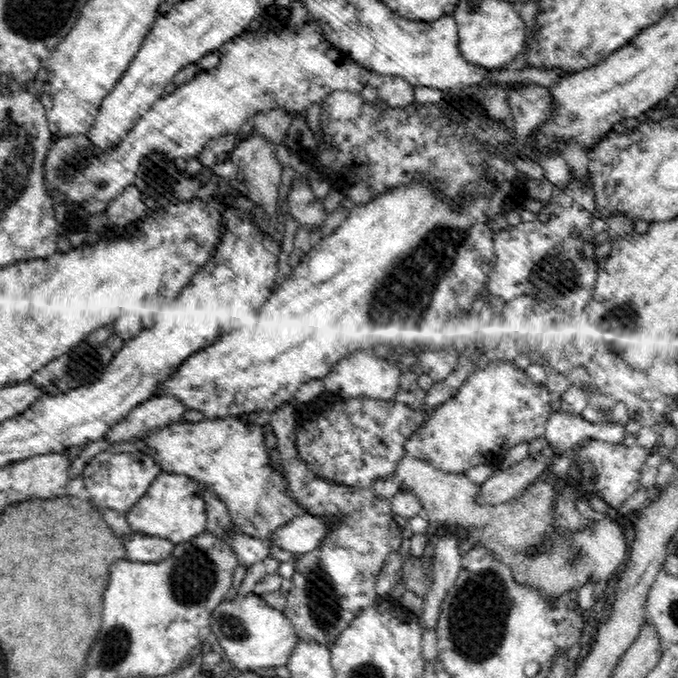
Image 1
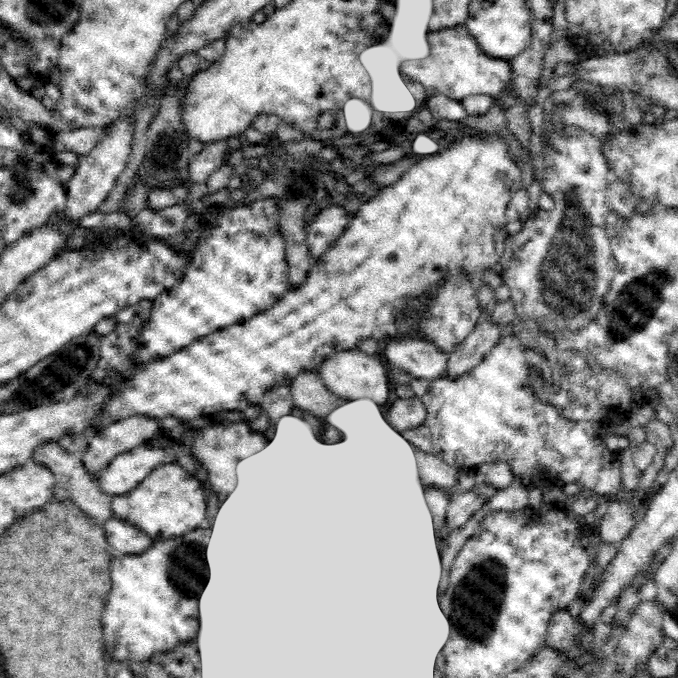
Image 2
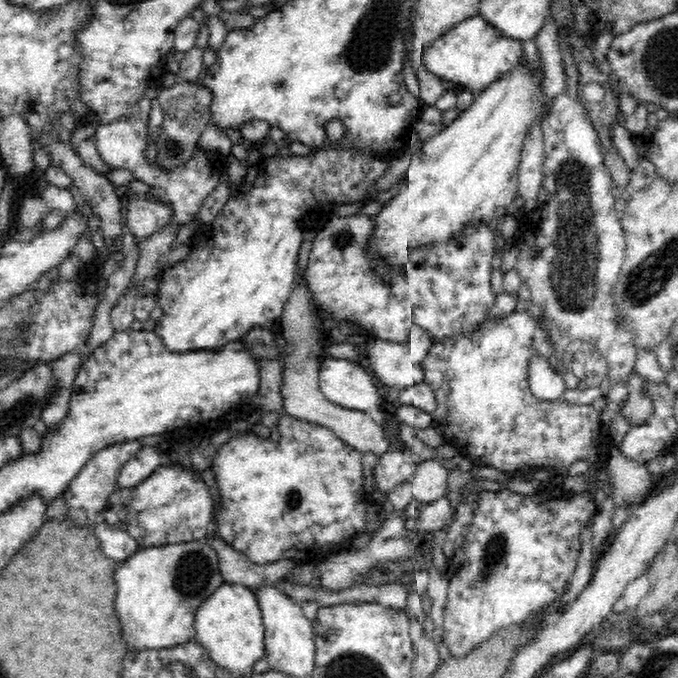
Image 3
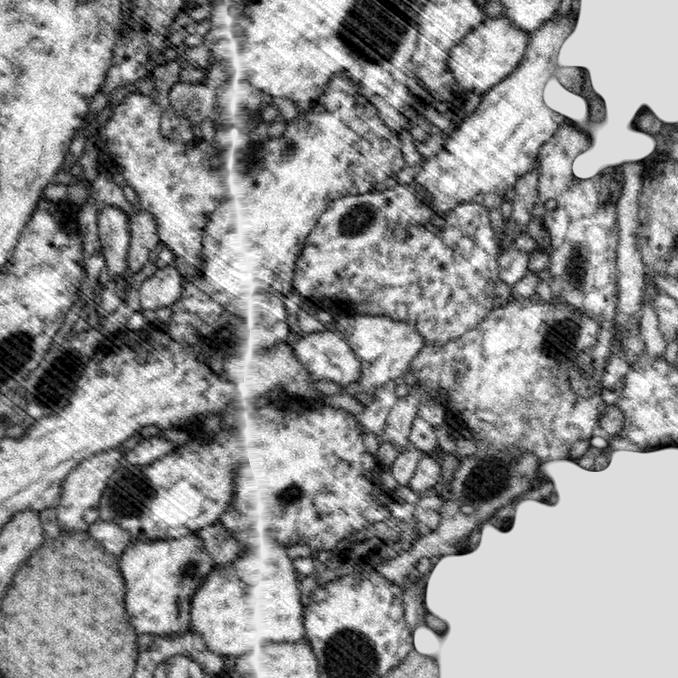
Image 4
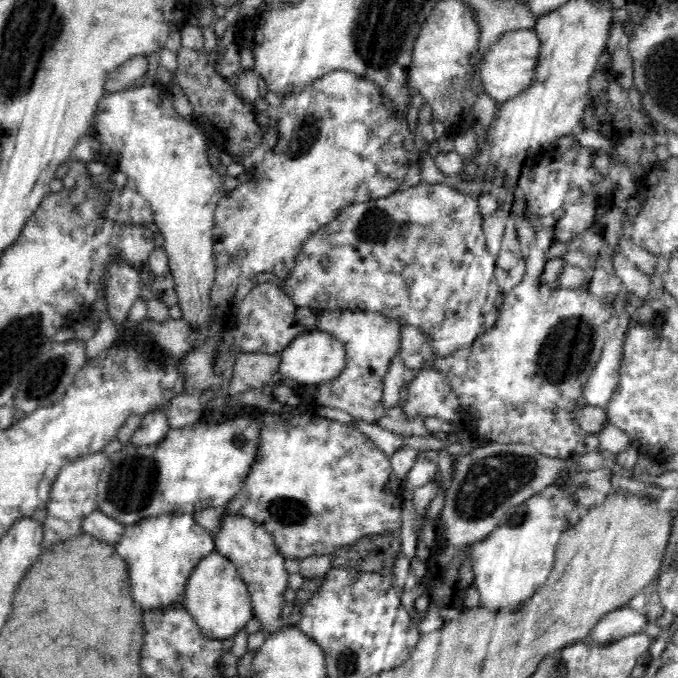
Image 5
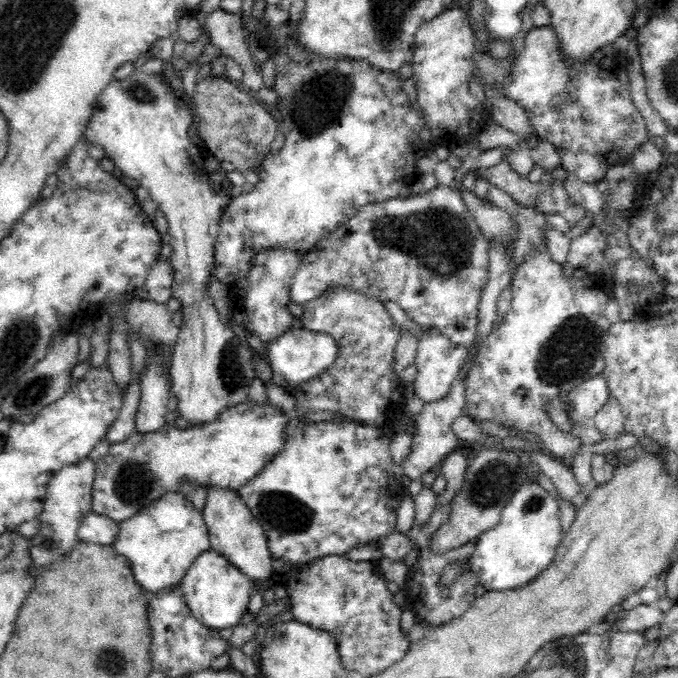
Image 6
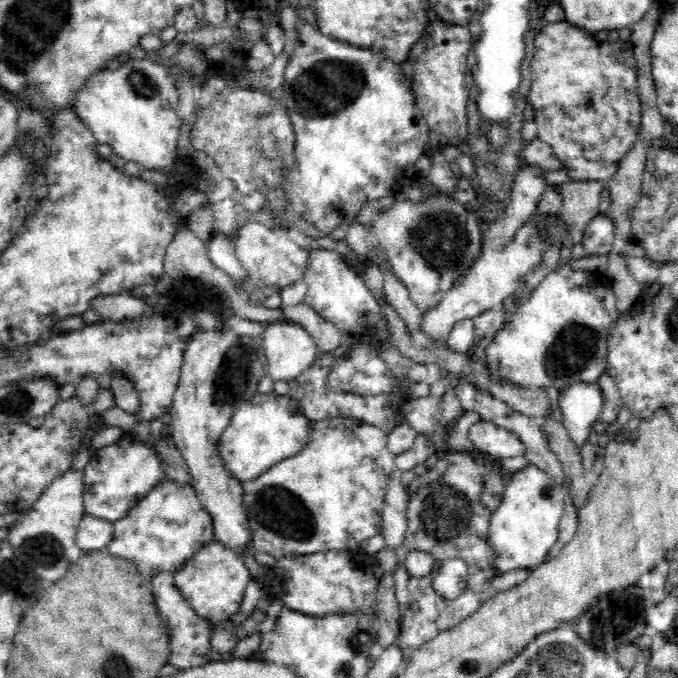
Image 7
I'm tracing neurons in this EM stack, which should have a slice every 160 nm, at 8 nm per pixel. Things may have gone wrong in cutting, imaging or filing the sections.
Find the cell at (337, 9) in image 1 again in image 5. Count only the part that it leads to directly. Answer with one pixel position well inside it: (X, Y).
(509, 70)

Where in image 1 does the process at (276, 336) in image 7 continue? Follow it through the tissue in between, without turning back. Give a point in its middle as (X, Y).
(363, 375)

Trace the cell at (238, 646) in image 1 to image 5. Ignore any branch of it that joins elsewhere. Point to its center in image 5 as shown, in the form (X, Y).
(216, 598)

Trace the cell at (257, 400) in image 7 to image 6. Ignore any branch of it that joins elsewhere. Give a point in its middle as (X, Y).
(227, 453)

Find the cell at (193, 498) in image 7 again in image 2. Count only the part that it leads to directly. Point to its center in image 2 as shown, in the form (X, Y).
(155, 606)

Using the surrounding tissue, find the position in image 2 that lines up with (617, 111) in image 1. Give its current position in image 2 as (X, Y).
(623, 112)

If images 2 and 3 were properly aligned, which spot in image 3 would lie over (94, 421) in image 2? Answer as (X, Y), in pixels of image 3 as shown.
(94, 431)

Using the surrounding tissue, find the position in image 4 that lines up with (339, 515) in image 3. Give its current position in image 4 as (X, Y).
(338, 497)

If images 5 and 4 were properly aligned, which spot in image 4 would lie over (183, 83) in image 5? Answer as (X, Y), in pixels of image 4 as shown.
(184, 91)

